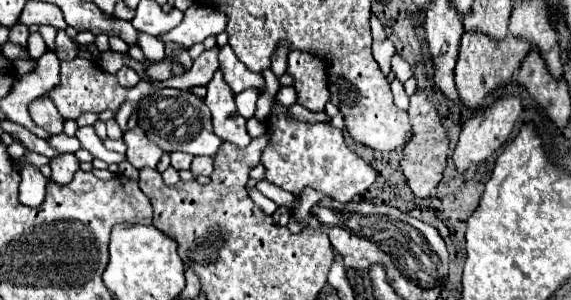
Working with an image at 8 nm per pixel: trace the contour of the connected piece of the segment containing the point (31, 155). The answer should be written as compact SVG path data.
M27 150L25 154L20 159L20 164L23 167L26 163L33 164L34 166L40 168L43 165L48 165L50 162L50 159L40 155L36 152L32 152Z

